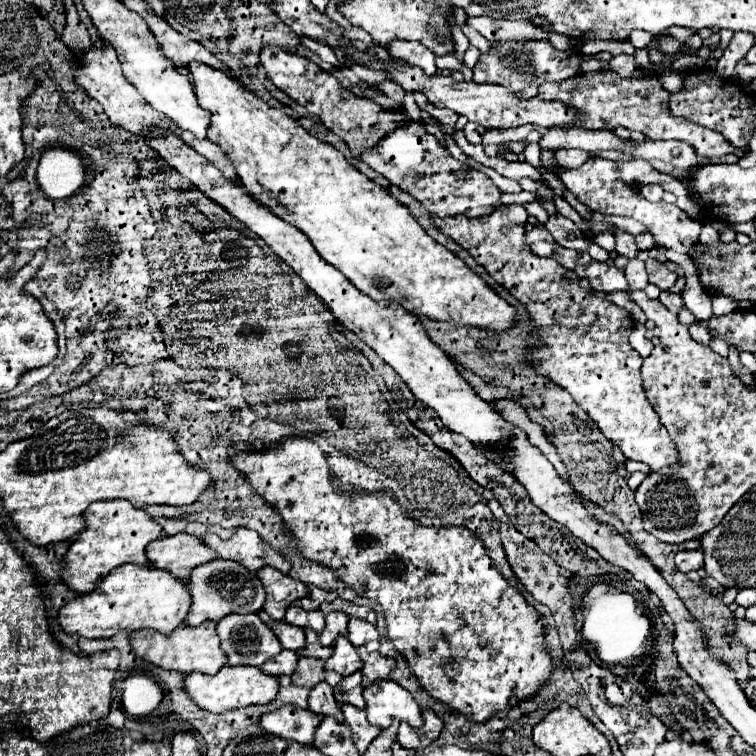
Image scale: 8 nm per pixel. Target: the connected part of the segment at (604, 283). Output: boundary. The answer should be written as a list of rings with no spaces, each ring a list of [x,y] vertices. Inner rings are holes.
[[[592,260],[592,264],[588,268],[574,268],[574,272],[578,278],[588,278],[590,286],[596,292],[614,292],[614,290],[626,290],[628,288],[624,270],[614,268],[606,262]]]

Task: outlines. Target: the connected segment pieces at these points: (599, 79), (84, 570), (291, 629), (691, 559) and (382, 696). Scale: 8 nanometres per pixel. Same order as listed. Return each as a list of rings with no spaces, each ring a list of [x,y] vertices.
[[[612,70],[586,72],[586,74],[576,74],[574,78],[564,80],[560,84],[546,82],[540,86],[540,90],[546,90],[546,100],[560,100],[566,106],[584,114],[584,118],[576,120],[570,126],[580,126],[586,130],[612,130],[612,132],[618,126],[624,126],[628,130],[642,132],[648,140],[682,140],[690,144],[698,156],[704,156],[704,158],[718,158],[724,154],[736,154],[742,158],[748,152],[746,148],[734,148],[720,132],[714,132],[690,120],[672,116],[668,110],[670,92],[666,92],[660,86],[659,78],[655,74],[646,73],[646,76],[628,78],[624,82]]]
[[[124,500],[94,502],[86,510],[84,520],[88,526],[80,534],[80,538],[72,542],[72,546],[68,548],[64,558],[66,570],[62,574],[64,582],[80,594],[94,590],[104,580],[104,576],[110,574],[110,570],[126,562],[138,564],[138,566],[150,566],[150,560],[146,556],[148,544],[166,536],[162,526],[152,516],[148,516],[142,508],[136,508]]]
[[[270,616],[264,618],[264,622],[272,628],[272,632],[278,636],[280,644],[284,650],[292,650],[292,652],[298,652],[298,648],[304,648],[306,646],[306,636],[304,636],[304,630],[298,628],[298,626],[292,626],[288,622],[276,622],[272,620]]]
[[[692,550],[692,552],[678,552],[676,554],[676,566],[680,572],[690,572],[690,570],[700,570],[704,566],[704,556],[702,550]]]
[[[384,680],[366,688],[364,698],[370,724],[388,728],[394,718],[410,724],[412,728],[420,728],[424,724],[422,708],[414,696],[392,680]]]

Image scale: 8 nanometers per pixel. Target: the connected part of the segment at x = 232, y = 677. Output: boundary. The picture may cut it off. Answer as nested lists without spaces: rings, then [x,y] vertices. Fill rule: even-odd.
[[[224,666],[218,674],[188,674],[184,680],[184,688],[190,698],[208,712],[228,712],[234,708],[246,708],[254,704],[268,704],[278,694],[278,678],[264,674],[254,666]]]

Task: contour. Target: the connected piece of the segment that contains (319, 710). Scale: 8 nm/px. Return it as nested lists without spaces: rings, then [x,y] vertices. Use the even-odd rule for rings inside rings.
[[[320,682],[318,686],[312,688],[310,698],[308,698],[308,708],[310,708],[314,714],[334,716],[338,722],[344,722],[342,708],[340,708],[340,704],[338,704],[336,698],[334,698],[332,686],[326,684],[326,682]]]

